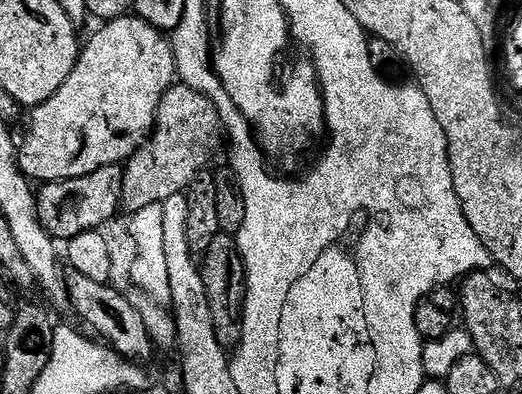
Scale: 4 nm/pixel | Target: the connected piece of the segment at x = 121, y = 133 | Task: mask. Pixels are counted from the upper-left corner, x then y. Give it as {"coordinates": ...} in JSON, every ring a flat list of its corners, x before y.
{"coordinates":[[135,16,113,18,92,39,83,43,80,59,74,72,66,76,66,84,42,105,31,111,28,131,20,138,19,161,21,172,36,184,65,182,71,178,85,178,98,168,127,163,152,133,156,113,162,96,177,81,176,61,169,35,163,30,146,24]]}

